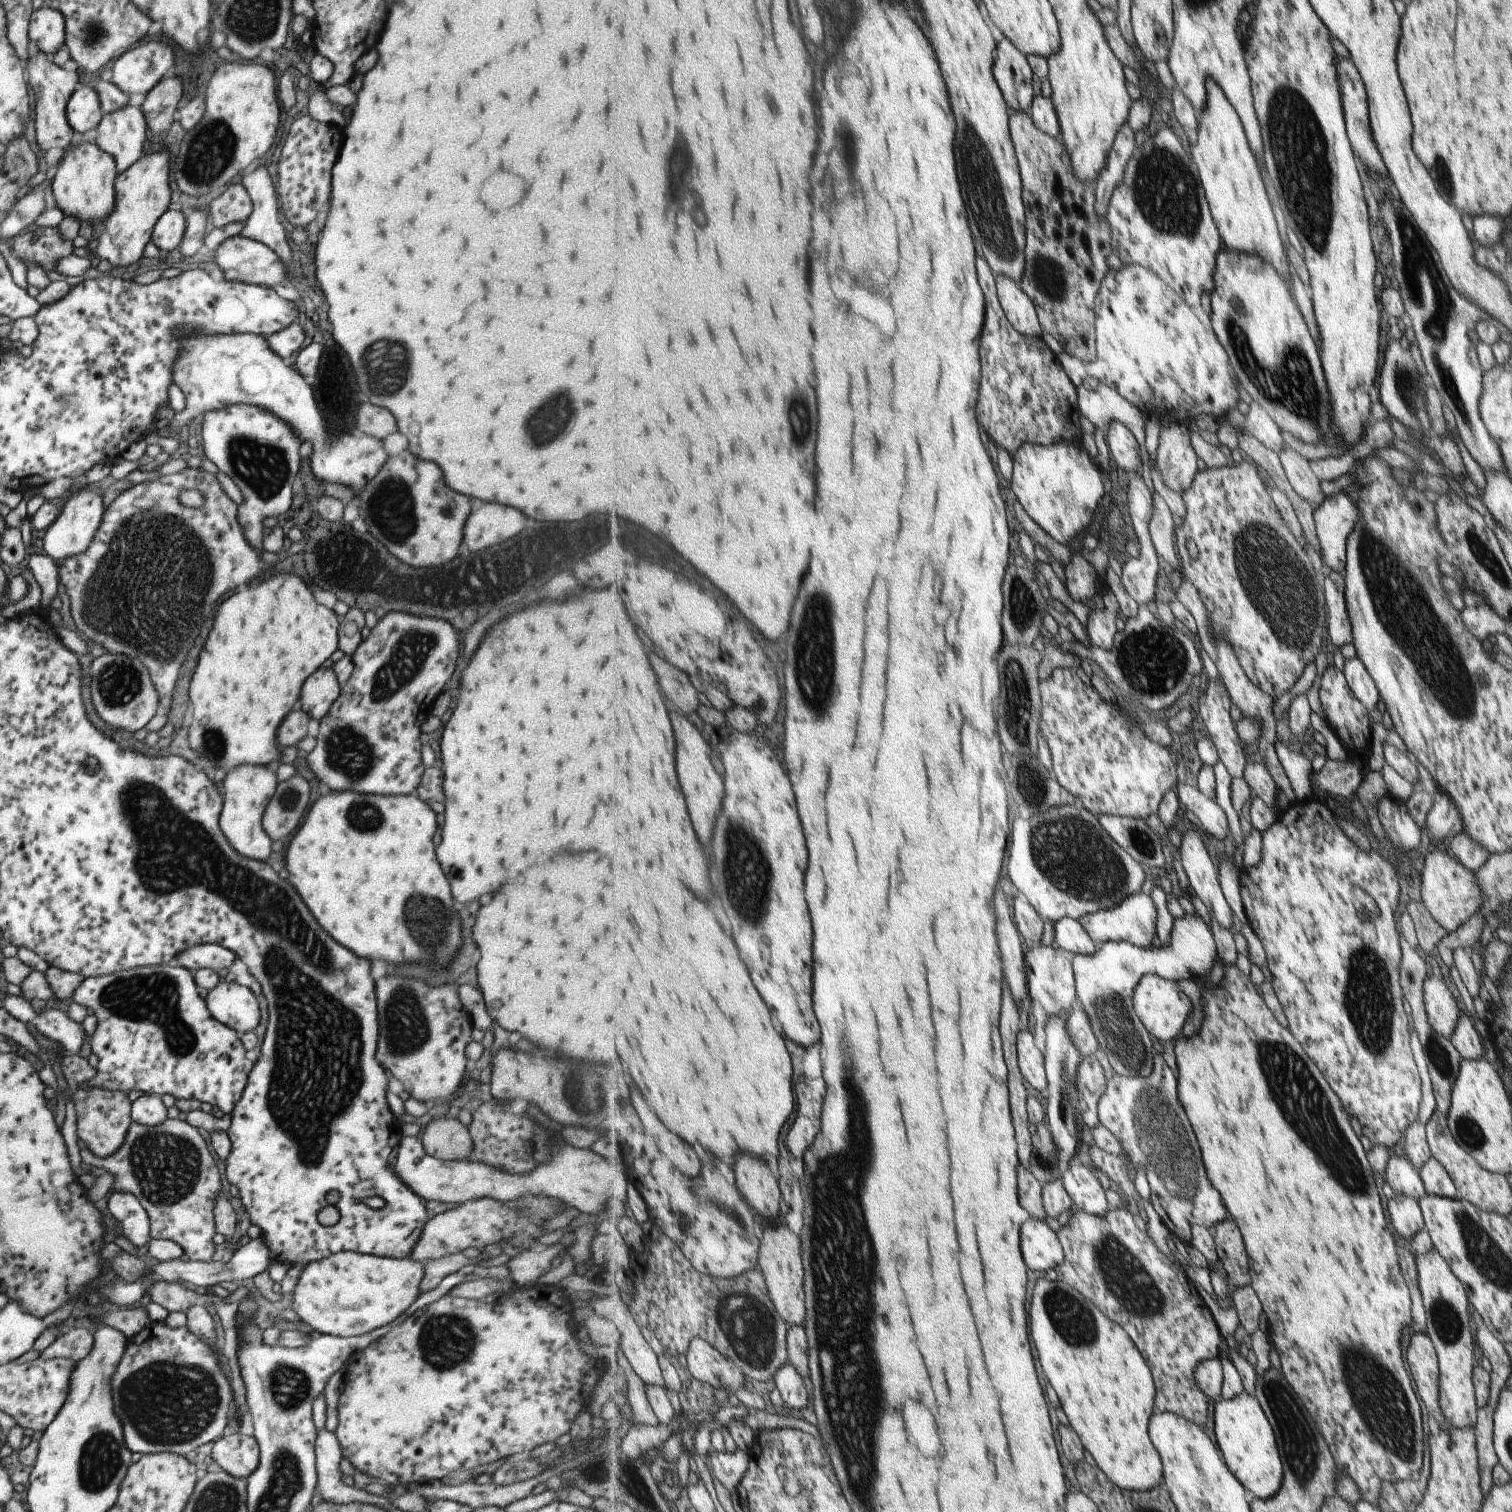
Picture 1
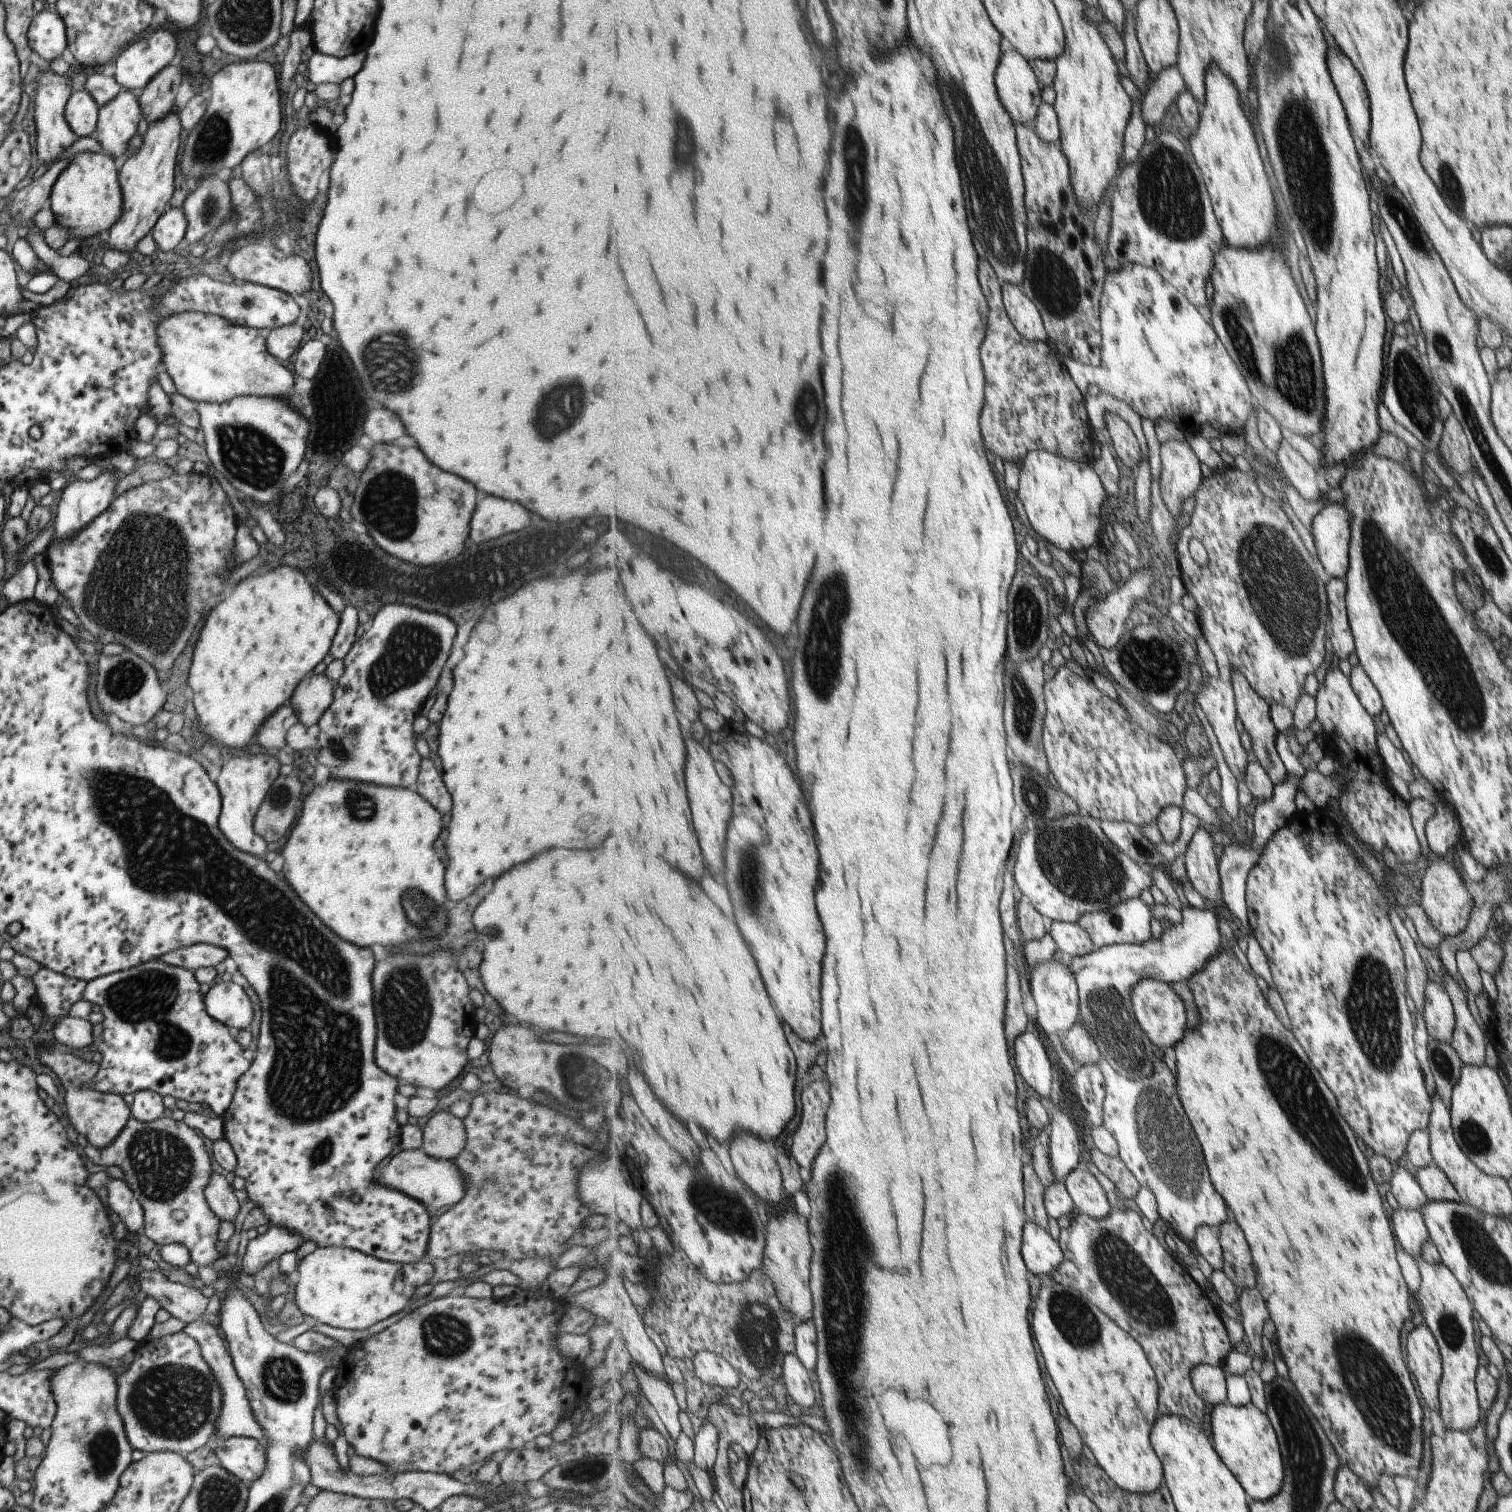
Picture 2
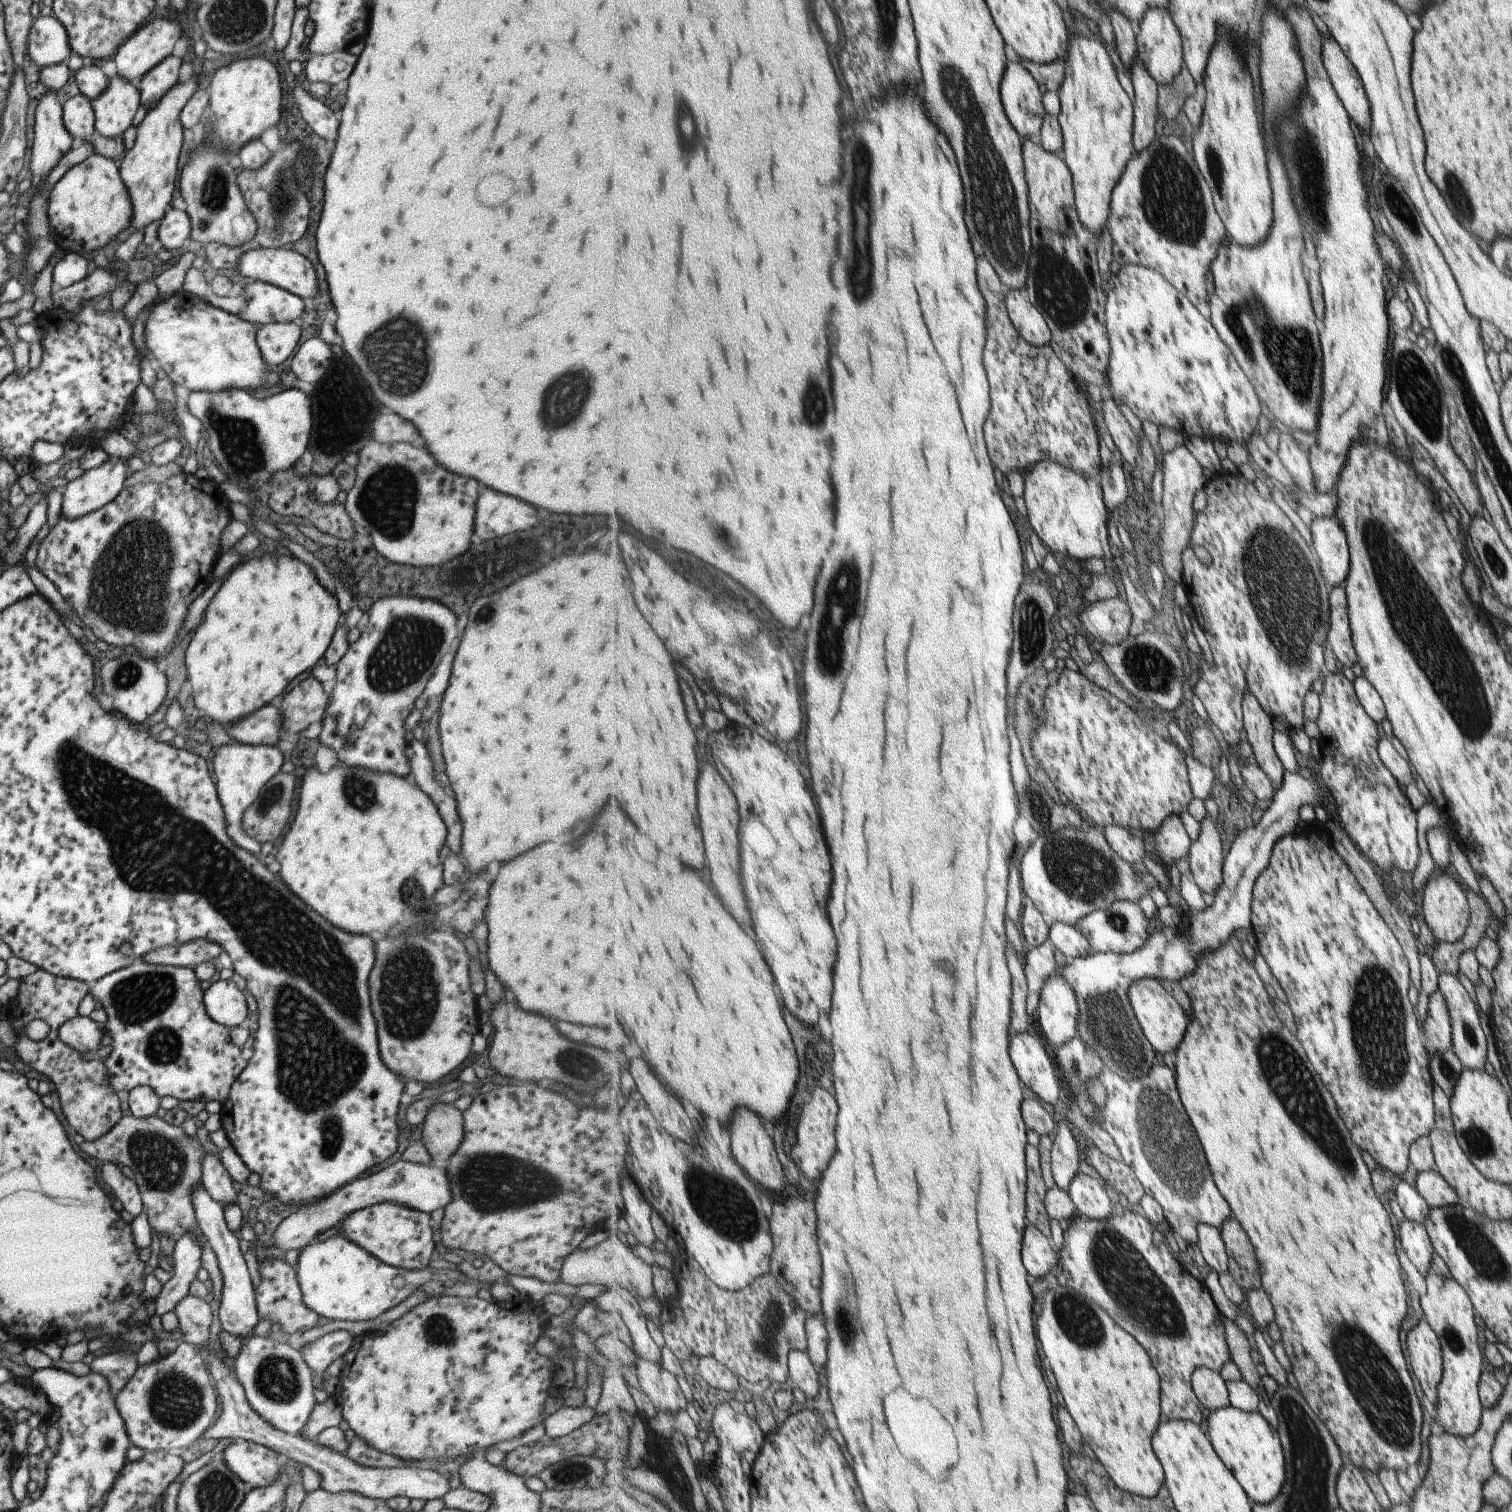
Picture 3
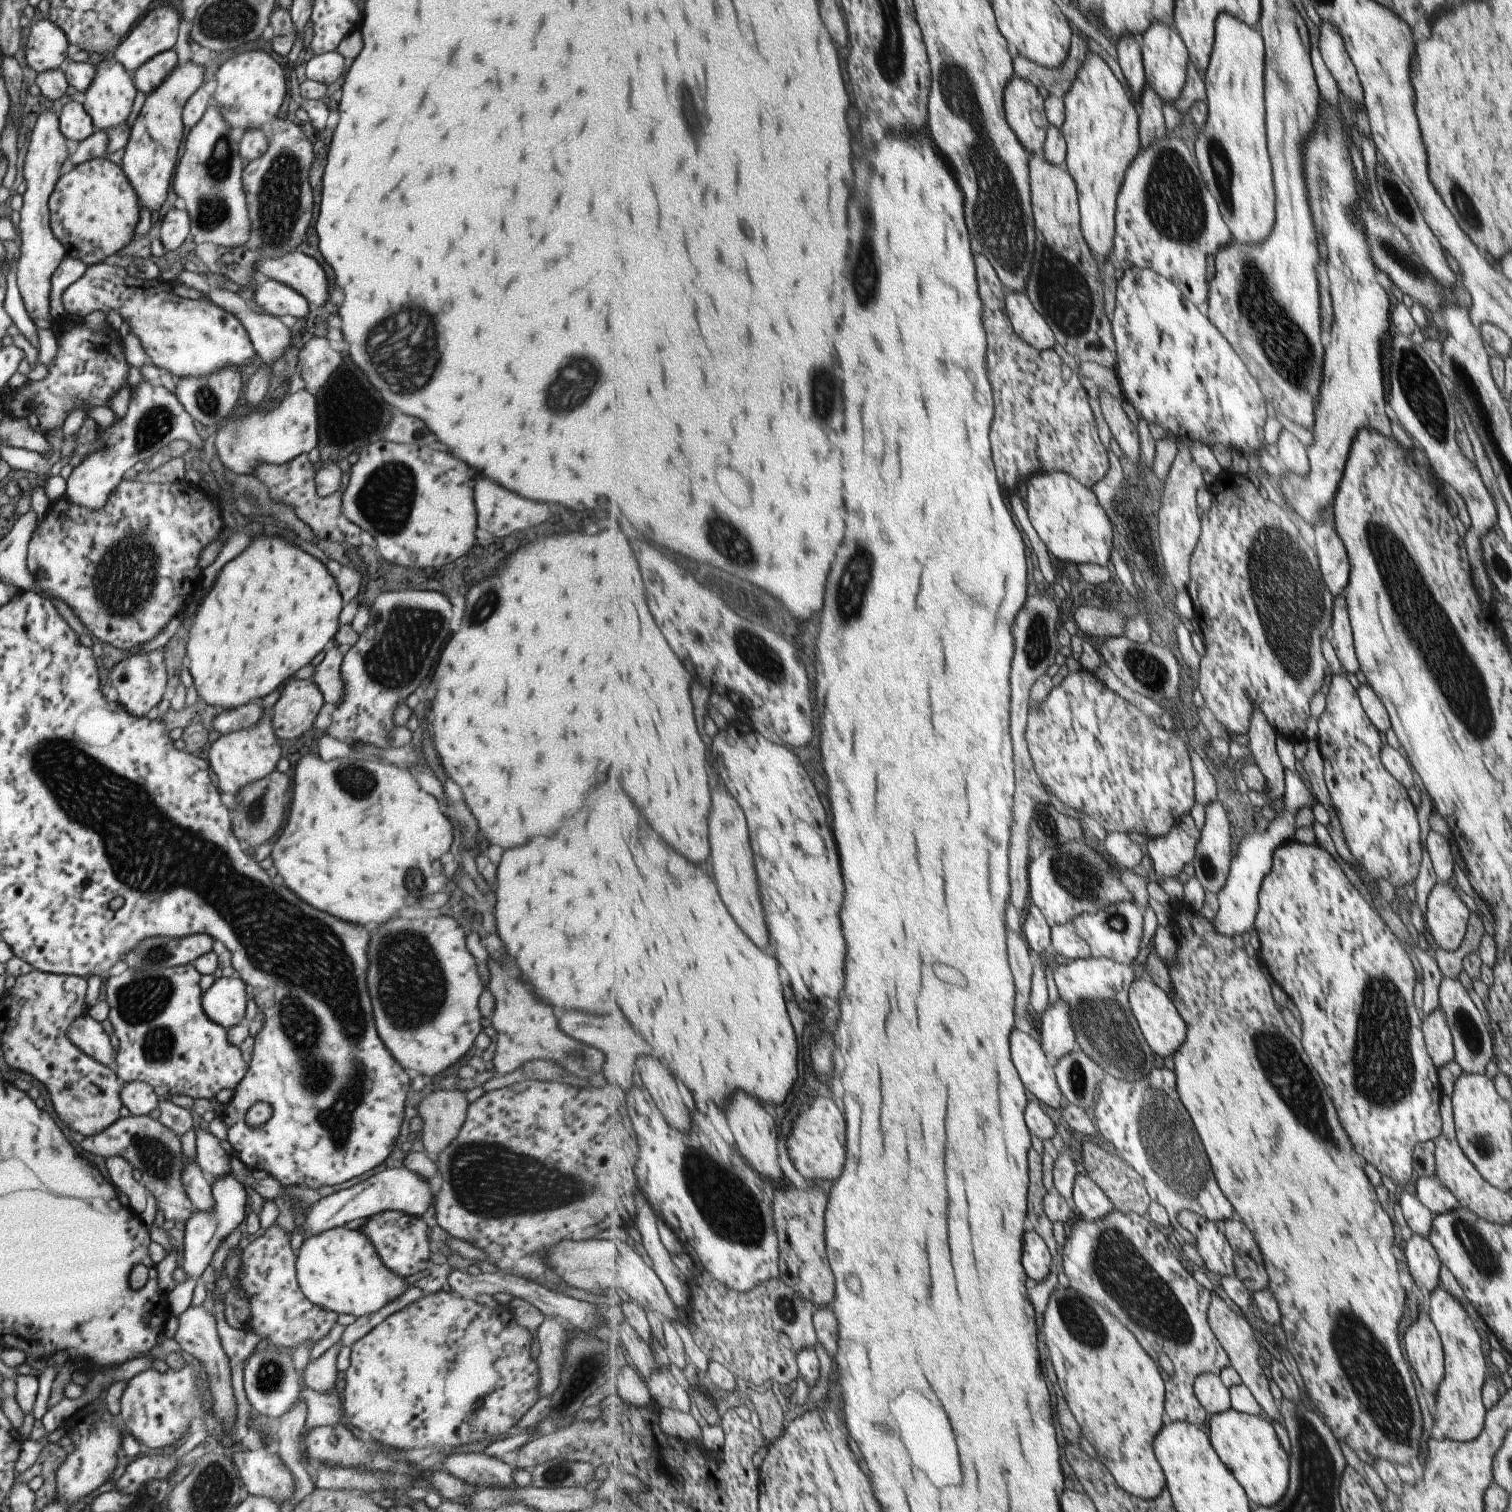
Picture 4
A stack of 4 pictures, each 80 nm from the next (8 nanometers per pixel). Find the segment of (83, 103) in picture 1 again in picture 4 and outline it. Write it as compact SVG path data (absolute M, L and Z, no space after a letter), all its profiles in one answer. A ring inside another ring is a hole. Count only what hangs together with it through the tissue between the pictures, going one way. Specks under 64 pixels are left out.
M70 101L59 110L58 129L67 140L82 141L95 131L90 116L81 103Z

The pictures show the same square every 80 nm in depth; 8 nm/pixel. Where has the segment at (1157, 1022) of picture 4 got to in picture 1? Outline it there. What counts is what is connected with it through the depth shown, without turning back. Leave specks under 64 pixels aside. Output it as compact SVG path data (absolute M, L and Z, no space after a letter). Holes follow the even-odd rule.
M1145 974L1137 984L1134 993L1134 1007L1141 1022L1148 1028L1149 1033L1159 1041L1176 1042L1188 1025L1188 1020L1193 1014L1191 998L1179 988L1178 982L1168 980L1167 977Z

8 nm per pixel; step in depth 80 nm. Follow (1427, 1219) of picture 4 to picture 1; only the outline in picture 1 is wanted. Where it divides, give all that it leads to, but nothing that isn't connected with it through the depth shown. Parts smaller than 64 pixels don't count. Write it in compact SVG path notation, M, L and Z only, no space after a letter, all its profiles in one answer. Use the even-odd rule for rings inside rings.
M1389 1152L1382 1180L1393 1192L1405 1194L1409 1198L1420 1200L1426 1194L1417 1170L1405 1158L1392 1152Z

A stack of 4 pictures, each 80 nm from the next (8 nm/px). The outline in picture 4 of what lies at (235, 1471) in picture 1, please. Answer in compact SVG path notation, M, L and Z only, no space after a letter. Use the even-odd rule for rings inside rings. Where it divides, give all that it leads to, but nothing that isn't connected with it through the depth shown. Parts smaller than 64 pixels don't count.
M262 1446L228 1455L249 1495L270 1498L279 1506L291 1498L295 1482L274 1449Z

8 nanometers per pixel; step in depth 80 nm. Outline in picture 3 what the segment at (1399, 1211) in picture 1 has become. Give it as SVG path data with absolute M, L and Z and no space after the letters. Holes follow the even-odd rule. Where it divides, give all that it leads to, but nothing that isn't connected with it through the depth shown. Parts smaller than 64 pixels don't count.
M1405 1219L1397 1222L1401 1248L1417 1272L1425 1277L1432 1261L1432 1243L1423 1224Z

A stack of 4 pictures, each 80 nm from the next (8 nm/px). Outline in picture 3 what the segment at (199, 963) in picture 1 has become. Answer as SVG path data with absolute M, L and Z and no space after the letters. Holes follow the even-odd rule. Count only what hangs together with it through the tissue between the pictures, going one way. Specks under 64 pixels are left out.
M197 939L184 942L179 946L159 947L139 958L143 963L152 965L171 965L172 967L191 967L203 961L211 961L222 948L214 942Z

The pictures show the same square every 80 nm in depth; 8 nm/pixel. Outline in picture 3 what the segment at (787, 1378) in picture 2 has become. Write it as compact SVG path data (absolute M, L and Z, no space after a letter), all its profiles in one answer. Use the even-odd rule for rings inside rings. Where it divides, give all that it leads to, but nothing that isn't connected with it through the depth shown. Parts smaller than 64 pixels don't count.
M794 1350L789 1355L790 1379L811 1400L819 1394L819 1380L817 1379L817 1368L809 1351Z

